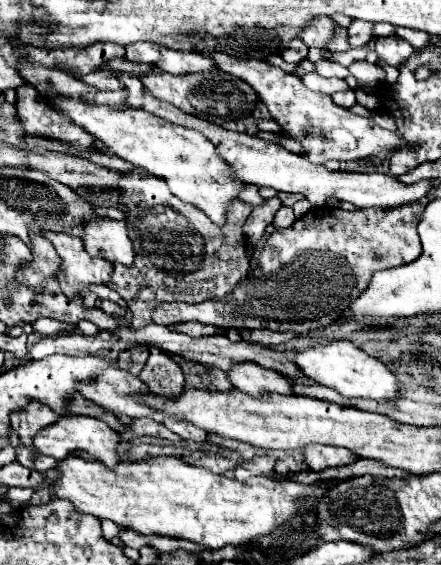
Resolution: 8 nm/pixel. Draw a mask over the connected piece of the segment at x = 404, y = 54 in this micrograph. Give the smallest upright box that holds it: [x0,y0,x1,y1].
[376,34,414,66]

